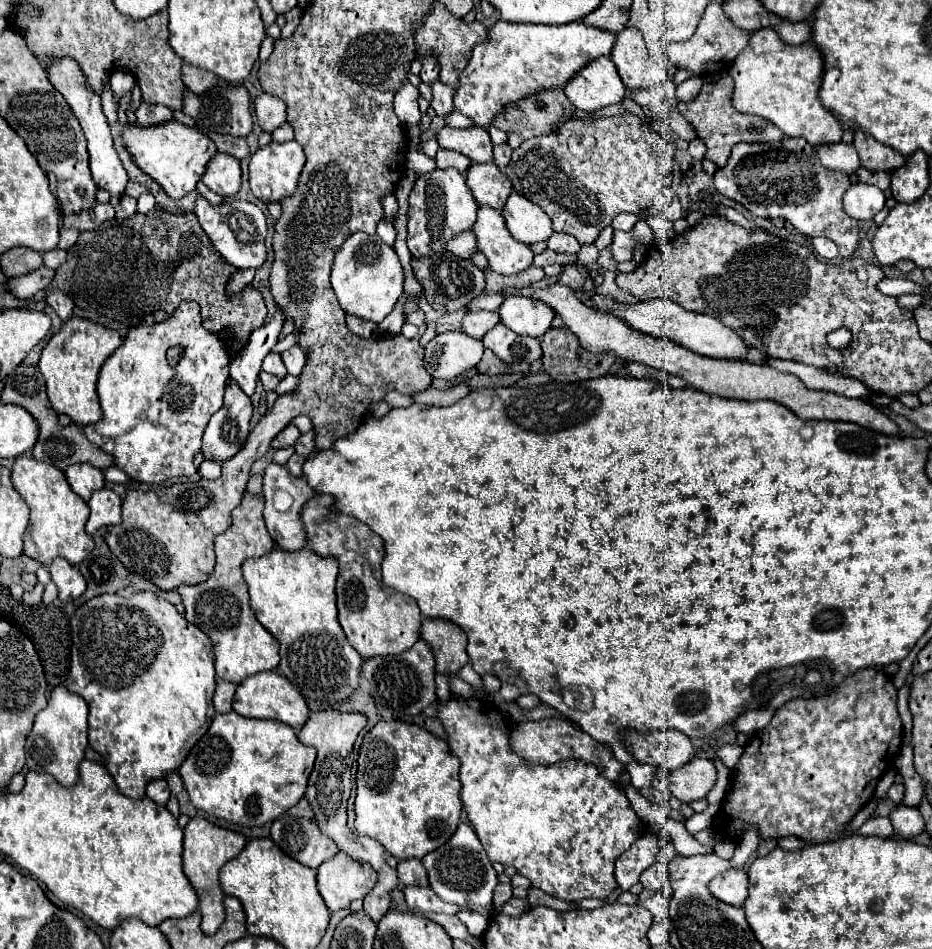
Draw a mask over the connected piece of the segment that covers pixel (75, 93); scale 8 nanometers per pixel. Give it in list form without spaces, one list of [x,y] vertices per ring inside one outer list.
[[[54,60],[54,64],[48,68],[48,78],[54,84],[54,88],[64,96],[64,100],[70,104],[72,112],[76,114],[84,136],[88,140],[88,154],[90,154],[90,170],[92,170],[92,178],[96,182],[96,186],[100,190],[106,190],[110,194],[110,198],[118,198],[124,194],[126,182],[128,182],[128,174],[122,166],[122,162],[118,160],[118,154],[112,146],[112,136],[110,136],[110,126],[102,114],[100,108],[100,98],[94,92],[88,92],[86,84],[84,84],[84,76],[80,76],[80,68],[76,68],[74,60]]]

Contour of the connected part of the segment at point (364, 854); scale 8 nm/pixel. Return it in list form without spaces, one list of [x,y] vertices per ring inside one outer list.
[[[322,710],[322,712],[314,712],[310,714],[308,722],[298,730],[298,738],[302,744],[316,748],[318,758],[314,764],[314,770],[310,774],[308,780],[308,788],[306,788],[306,800],[314,812],[314,820],[320,828],[320,832],[328,838],[334,840],[334,844],[338,846],[338,850],[346,852],[348,856],[352,856],[358,862],[368,862],[376,872],[380,882],[376,884],[376,888],[364,898],[364,912],[368,912],[368,916],[372,920],[382,920],[384,914],[390,910],[390,894],[392,890],[396,890],[398,880],[396,880],[396,872],[394,868],[390,868],[384,860],[384,848],[368,838],[368,836],[358,836],[356,832],[352,832],[346,826],[346,802],[350,798],[350,776],[352,776],[352,748],[356,742],[356,736],[360,734],[360,730],[366,726],[366,718],[362,714],[340,714],[334,710]]]

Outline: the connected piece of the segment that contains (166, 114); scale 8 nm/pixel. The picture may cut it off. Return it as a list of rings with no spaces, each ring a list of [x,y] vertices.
[[[140,104],[140,108],[136,110],[136,118],[138,118],[138,124],[144,128],[144,126],[160,126],[160,124],[166,124],[170,120],[174,120],[174,114],[170,108],[166,106],[150,106],[150,104]]]

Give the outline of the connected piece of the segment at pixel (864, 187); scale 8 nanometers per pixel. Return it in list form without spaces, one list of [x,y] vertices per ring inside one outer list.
[[[854,184],[844,196],[844,210],[854,220],[872,220],[884,208],[884,194],[868,184]]]

